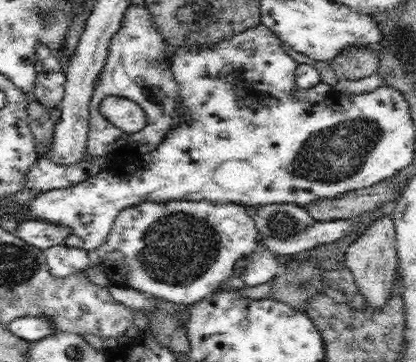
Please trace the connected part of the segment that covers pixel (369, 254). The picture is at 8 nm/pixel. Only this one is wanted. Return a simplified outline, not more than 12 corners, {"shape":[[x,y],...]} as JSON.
{"shape":[[374,220],[345,251],[372,309],[394,292],[395,223]]}

